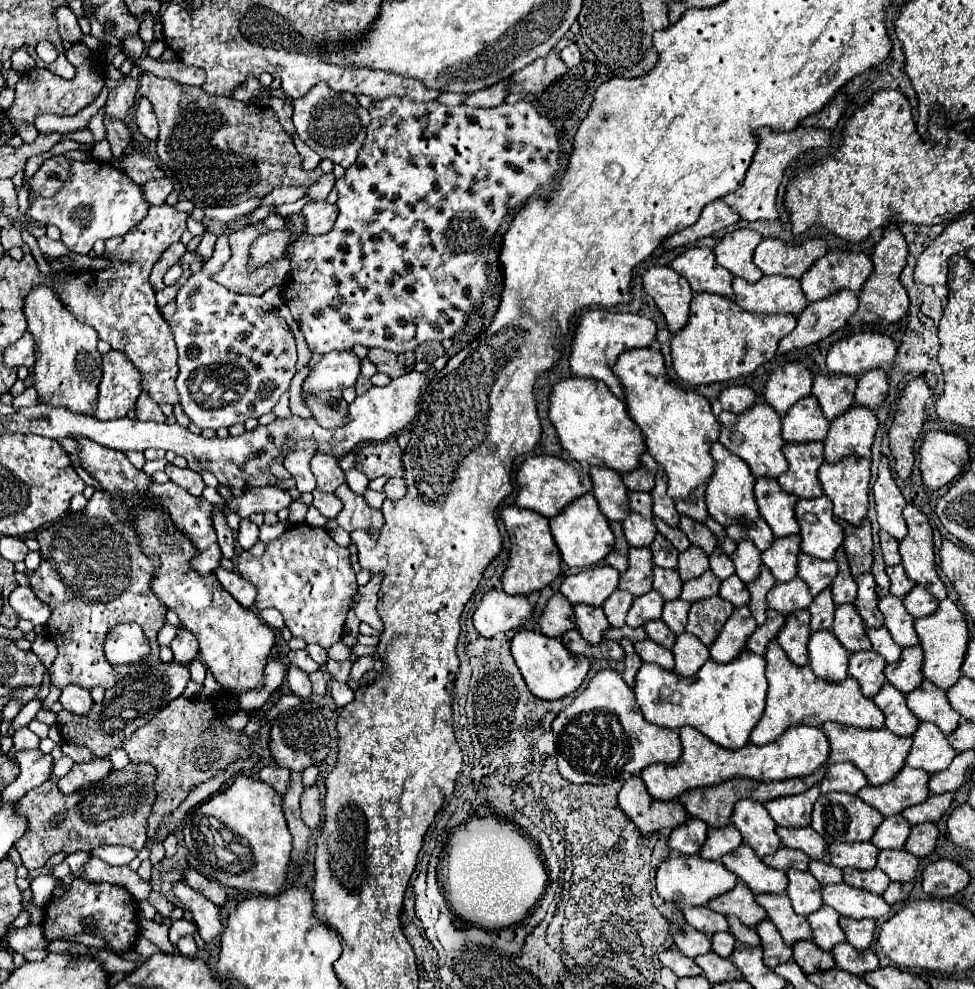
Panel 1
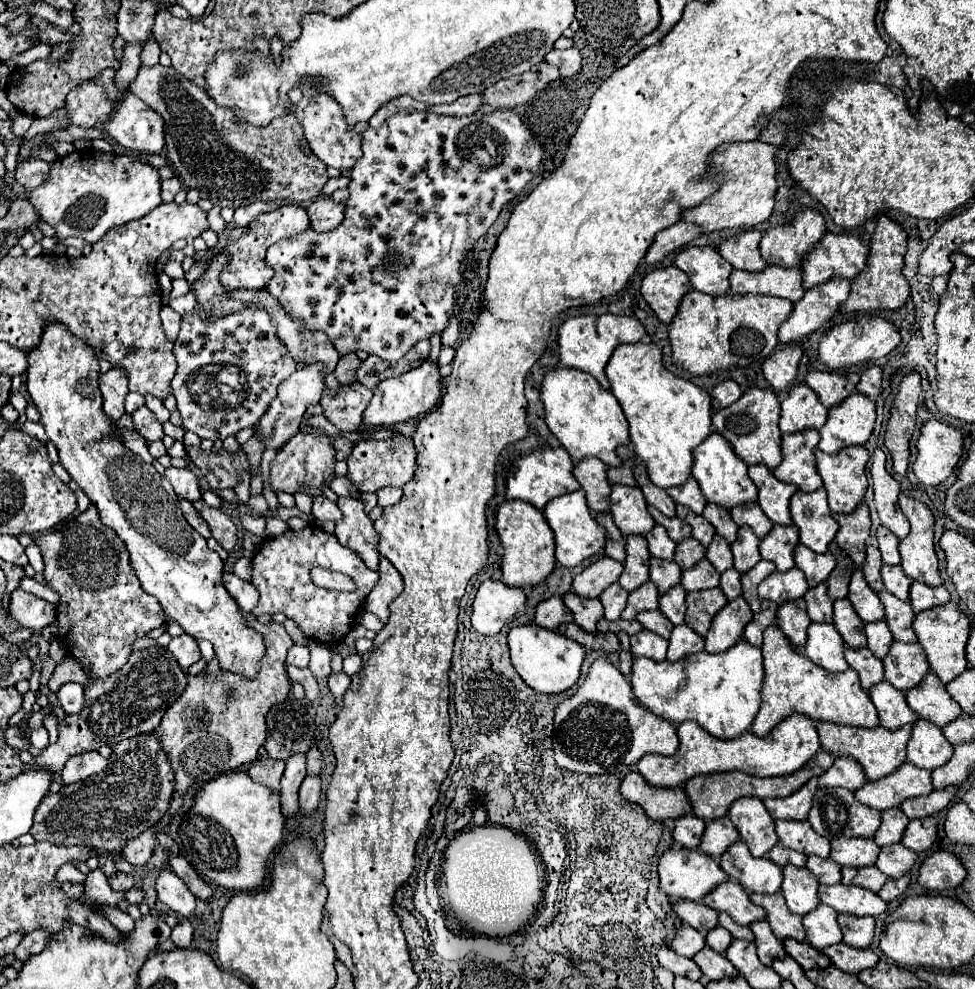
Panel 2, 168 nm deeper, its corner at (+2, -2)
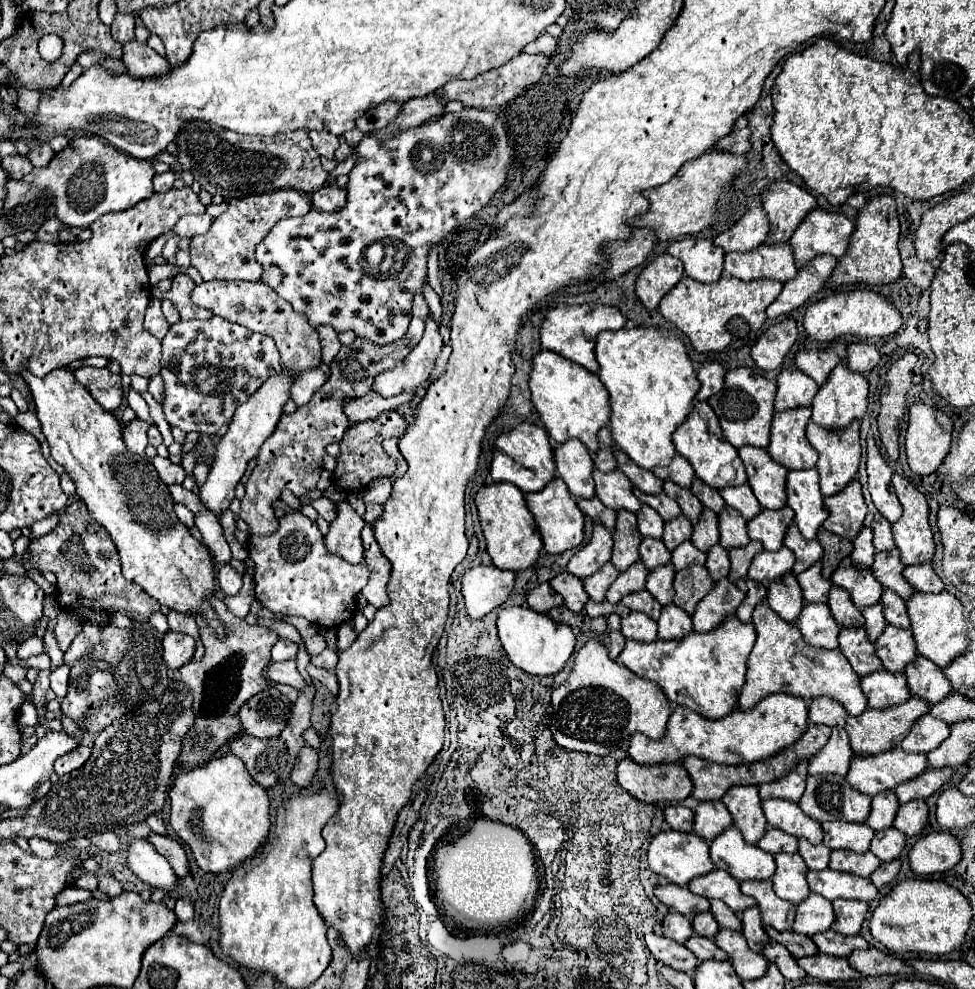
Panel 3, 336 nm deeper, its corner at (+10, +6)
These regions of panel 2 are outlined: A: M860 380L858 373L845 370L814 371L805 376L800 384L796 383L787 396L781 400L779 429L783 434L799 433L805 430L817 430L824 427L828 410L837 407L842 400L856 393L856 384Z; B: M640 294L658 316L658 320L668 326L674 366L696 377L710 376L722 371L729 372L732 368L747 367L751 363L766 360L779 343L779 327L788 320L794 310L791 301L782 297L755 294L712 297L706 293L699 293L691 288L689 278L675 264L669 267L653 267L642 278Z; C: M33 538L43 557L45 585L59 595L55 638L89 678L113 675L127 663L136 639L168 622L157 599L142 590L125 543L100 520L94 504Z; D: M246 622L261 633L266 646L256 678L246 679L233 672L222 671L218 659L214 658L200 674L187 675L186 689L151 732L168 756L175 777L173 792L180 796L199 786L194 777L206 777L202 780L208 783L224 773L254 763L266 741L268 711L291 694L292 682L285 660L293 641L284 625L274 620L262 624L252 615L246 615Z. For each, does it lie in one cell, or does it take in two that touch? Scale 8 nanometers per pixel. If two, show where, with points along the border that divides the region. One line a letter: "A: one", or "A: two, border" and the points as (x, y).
A: two, border (804, 380), (818, 399), (829, 409)
B: two, border (692, 289), (681, 299), (677, 306), (677, 312), (668, 323), (668, 326)
C: one
D: one

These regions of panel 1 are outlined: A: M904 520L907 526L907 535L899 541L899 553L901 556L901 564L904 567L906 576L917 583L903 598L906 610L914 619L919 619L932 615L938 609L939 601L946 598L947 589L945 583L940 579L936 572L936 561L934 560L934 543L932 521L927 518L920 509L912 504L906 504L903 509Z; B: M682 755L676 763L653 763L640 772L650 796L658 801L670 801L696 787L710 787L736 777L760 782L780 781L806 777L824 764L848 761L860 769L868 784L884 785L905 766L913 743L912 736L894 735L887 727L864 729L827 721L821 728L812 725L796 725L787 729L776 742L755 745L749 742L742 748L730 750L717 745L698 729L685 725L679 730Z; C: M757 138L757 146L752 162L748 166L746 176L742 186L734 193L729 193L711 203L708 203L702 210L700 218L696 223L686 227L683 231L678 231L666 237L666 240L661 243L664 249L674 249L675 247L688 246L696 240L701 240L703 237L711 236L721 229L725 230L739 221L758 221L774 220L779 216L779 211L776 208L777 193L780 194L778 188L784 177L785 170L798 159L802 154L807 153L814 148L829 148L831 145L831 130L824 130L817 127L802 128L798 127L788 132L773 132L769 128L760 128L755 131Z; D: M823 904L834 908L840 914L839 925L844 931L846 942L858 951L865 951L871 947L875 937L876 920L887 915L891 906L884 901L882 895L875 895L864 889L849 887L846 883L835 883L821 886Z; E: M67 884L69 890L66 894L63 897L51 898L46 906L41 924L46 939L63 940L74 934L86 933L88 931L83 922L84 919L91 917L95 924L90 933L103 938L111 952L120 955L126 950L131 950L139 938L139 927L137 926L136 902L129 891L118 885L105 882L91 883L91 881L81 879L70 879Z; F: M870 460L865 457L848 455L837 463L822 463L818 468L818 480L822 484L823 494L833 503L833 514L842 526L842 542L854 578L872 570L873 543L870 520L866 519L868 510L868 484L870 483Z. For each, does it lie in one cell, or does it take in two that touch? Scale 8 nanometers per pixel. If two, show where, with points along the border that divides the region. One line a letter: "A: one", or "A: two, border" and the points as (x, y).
A: two, border (917, 584), (921, 584), (938, 602)
B: two, border (821, 728), (829, 745), (827, 763)
C: two, border (720, 200), (731, 208), (740, 219)
D: two, border (840, 916), (850, 916), (858, 919), (873, 918), (875, 920)
E: one
F: two, border (865, 518), (857, 524), (851, 524), (842, 519), (838, 520)

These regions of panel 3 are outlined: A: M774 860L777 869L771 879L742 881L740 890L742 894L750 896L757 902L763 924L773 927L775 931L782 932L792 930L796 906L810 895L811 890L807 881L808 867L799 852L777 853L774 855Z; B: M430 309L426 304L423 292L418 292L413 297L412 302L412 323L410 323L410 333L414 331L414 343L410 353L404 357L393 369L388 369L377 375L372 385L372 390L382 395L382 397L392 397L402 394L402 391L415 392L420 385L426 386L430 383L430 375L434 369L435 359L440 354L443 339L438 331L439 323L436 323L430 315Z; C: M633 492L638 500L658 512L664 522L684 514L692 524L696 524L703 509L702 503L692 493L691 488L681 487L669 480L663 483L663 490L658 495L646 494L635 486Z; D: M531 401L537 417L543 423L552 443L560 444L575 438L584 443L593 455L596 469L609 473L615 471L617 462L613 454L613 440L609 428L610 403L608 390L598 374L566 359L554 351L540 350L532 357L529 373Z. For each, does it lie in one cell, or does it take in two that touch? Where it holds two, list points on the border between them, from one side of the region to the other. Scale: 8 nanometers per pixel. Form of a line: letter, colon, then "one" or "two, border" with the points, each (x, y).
A: two, border (771, 879), (773, 890), (781, 898), (795, 906)
B: two, border (430, 315), (425, 319), (424, 329), (418, 342)
C: two, border (662, 490), (677, 504), (682, 513)
D: two, border (608, 426), (604, 426), (596, 434), (598, 447), (593, 455)

